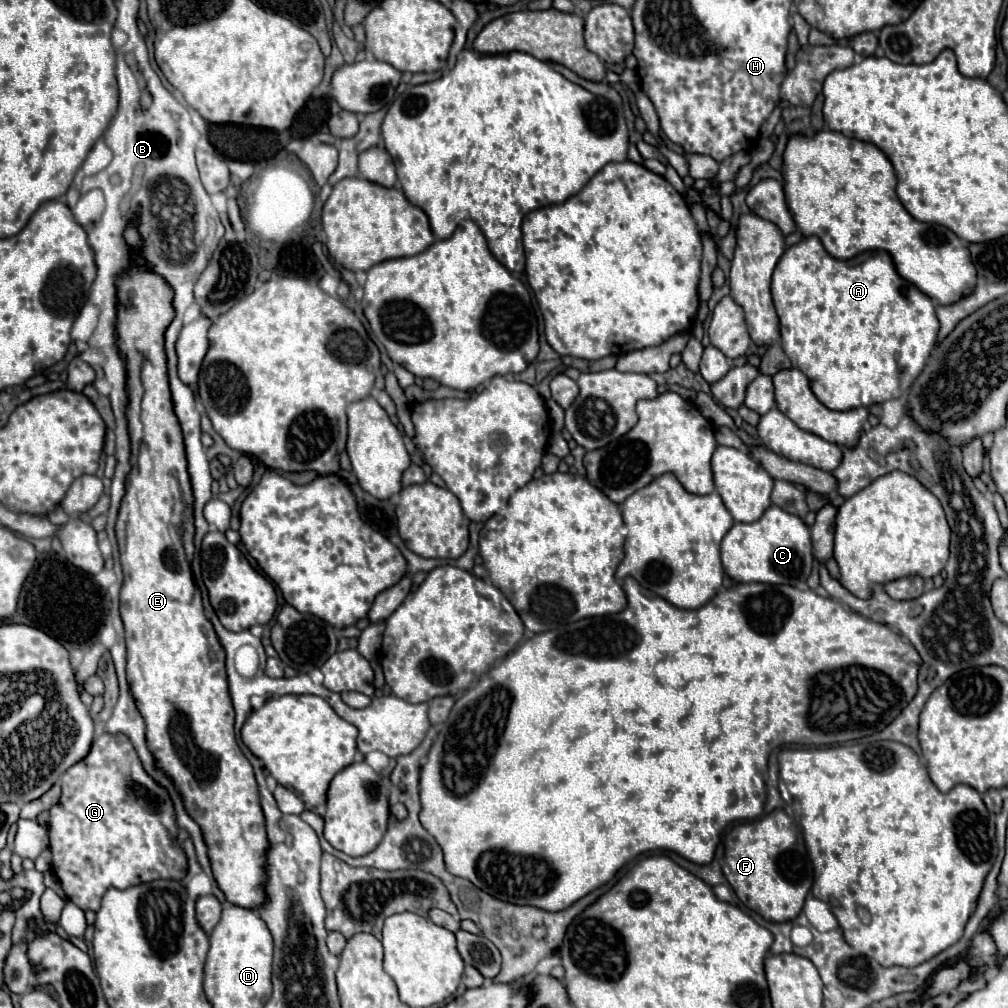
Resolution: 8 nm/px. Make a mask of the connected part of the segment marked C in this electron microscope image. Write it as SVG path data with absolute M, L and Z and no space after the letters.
M770 506L756 522L736 522L724 536L720 552L726 574L736 582L790 584L806 588L806 578L810 576L814 562L810 528L802 518L788 514L778 506Z

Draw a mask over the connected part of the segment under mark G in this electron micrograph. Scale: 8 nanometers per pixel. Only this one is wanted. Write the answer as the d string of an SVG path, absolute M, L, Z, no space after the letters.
M104 732L102 736L98 736L92 744L92 750L90 754L80 760L78 764L74 764L72 768L68 768L62 778L62 796L60 796L60 802L54 804L50 808L50 822L48 822L48 838L50 838L50 852L52 852L52 872L56 874L56 878L60 880L66 896L70 902L74 902L78 908L82 910L98 910L100 908L100 900L104 896L104 892L114 886L114 888L128 888L128 886L134 886L134 884L140 884L140 882L150 882L150 880L156 880L156 878L174 878L174 880L182 880L186 878L188 874L188 858L184 854L184 850L178 850L174 844L176 844L176 836L178 836L178 824L176 824L176 810L174 810L174 804L168 796L168 790L166 788L160 788L160 784L156 784L156 780L152 780L152 776L144 770L144 766L140 764L140 758L136 756L136 748L134 744L128 740L128 736L124 734L108 734Z

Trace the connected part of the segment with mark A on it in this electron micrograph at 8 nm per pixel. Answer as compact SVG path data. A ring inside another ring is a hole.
M816 236L804 238L798 244L790 246L782 254L780 262L776 264L776 270L774 270L774 276L772 276L772 298L774 298L778 318L780 318L780 344L782 344L784 352L788 354L792 366L808 376L808 380L812 384L812 392L816 394L816 398L826 408L832 408L832 410L852 410L852 408L858 408L858 406L882 404L882 402L886 402L890 398L902 398L908 392L908 388L912 386L912 380L916 380L916 376L920 376L920 372L924 370L924 364L926 364L928 356L930 356L932 348L936 346L936 336L938 336L940 322L936 318L932 298L928 298L922 290L918 290L912 282L904 280L896 272L896 264L894 264L892 256L886 250L870 250L870 252L862 252L862 254L850 258L850 260L838 260L838 258L832 258L824 250L822 242Z

